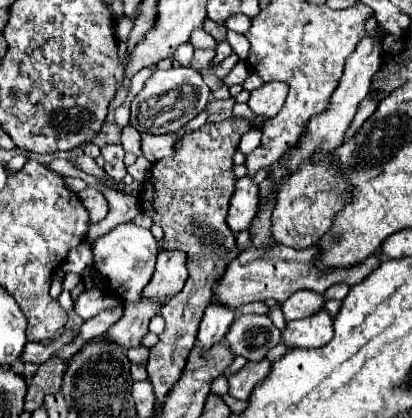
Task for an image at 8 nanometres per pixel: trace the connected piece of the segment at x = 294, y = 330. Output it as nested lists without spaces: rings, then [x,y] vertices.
[[[325,309],[307,319],[289,321],[281,331],[281,343],[287,349],[317,349],[333,337],[333,319]]]

